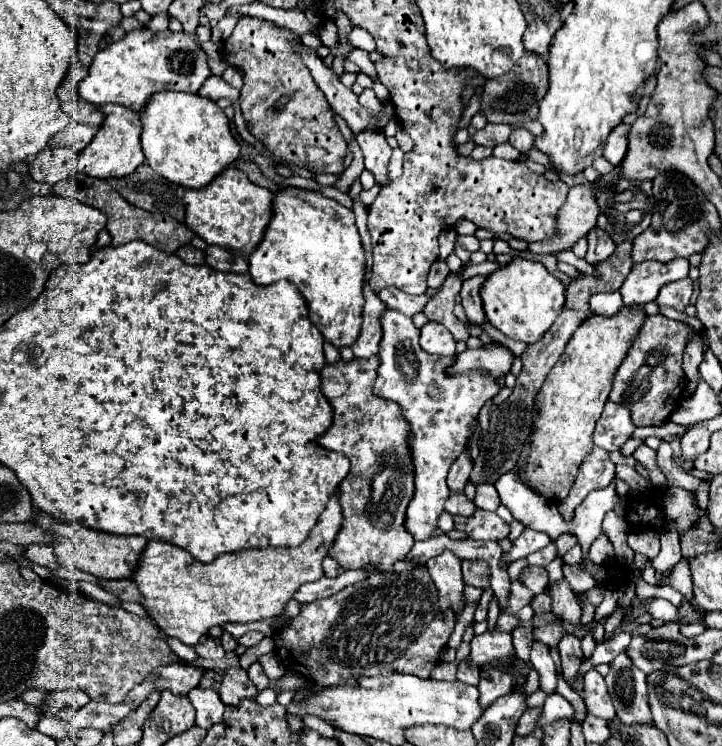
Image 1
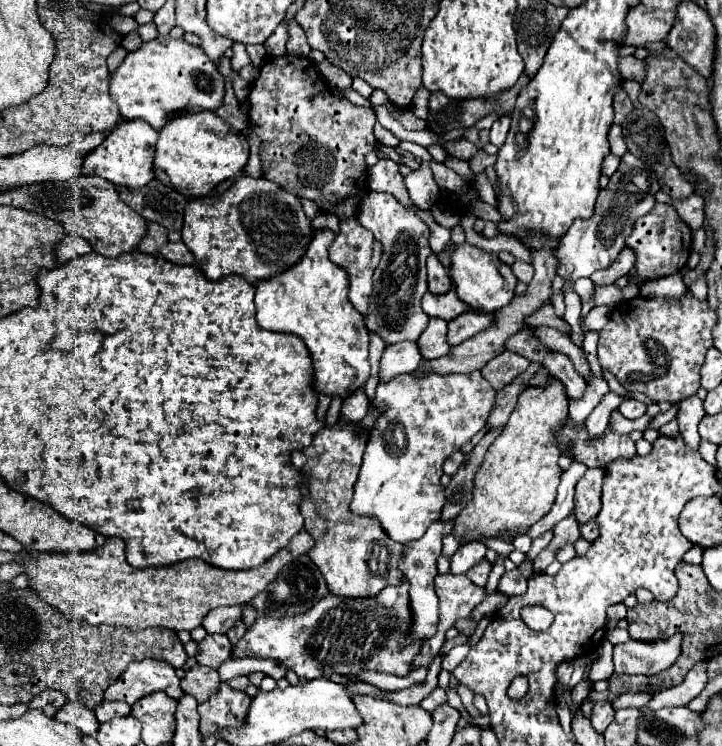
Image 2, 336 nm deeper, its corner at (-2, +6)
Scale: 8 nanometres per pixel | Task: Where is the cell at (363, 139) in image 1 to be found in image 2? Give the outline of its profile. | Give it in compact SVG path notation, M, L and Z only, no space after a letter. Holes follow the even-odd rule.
M374 190L360 202L360 222L384 244L382 262L378 264L378 270L374 270L374 290L370 294L366 326L370 332L378 332L386 344L418 340L428 326L428 314L420 308L420 298L428 290L426 258L432 254L428 242L430 228L408 206L402 206L394 194Z

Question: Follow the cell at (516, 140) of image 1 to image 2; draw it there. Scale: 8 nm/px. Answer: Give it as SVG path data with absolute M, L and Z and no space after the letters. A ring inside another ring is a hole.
M500 116L500 118L494 122L492 130L490 130L490 142L500 148L500 146L506 142L508 130L510 130L510 118L508 118L508 116Z

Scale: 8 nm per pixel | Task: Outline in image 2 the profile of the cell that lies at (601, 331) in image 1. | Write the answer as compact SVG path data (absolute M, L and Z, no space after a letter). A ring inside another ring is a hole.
M550 376L546 386L530 386L524 390L506 428L486 452L482 468L476 474L472 502L456 518L454 534L458 538L476 540L480 534L496 538L502 532L522 534L530 524L550 512L562 474L558 466L562 452L554 438L568 418L568 404L570 398L556 376Z

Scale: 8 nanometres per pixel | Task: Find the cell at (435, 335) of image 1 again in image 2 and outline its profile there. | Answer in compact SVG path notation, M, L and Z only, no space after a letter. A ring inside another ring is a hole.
M398 342L384 350L380 360L380 380L390 380L394 374L414 372L422 364L418 342Z

